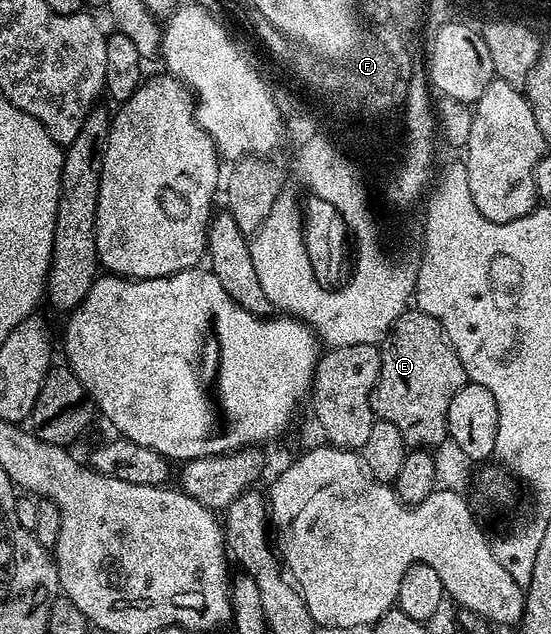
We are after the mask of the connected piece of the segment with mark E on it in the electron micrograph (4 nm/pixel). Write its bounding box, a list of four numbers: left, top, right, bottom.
[371,308,468,448]

